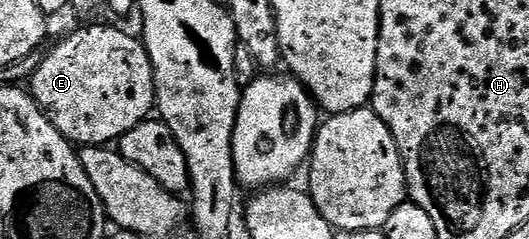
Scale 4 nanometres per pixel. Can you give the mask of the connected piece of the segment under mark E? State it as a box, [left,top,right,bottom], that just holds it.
[31,27,155,145]

